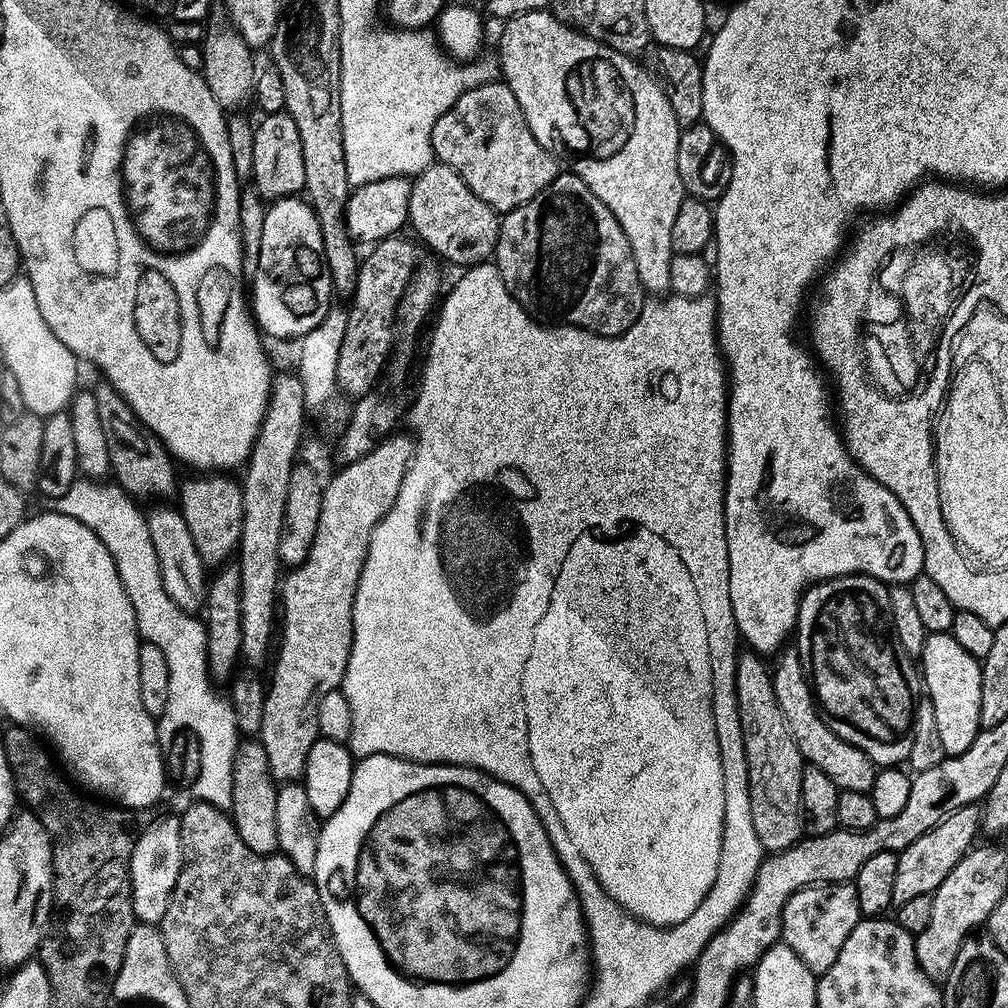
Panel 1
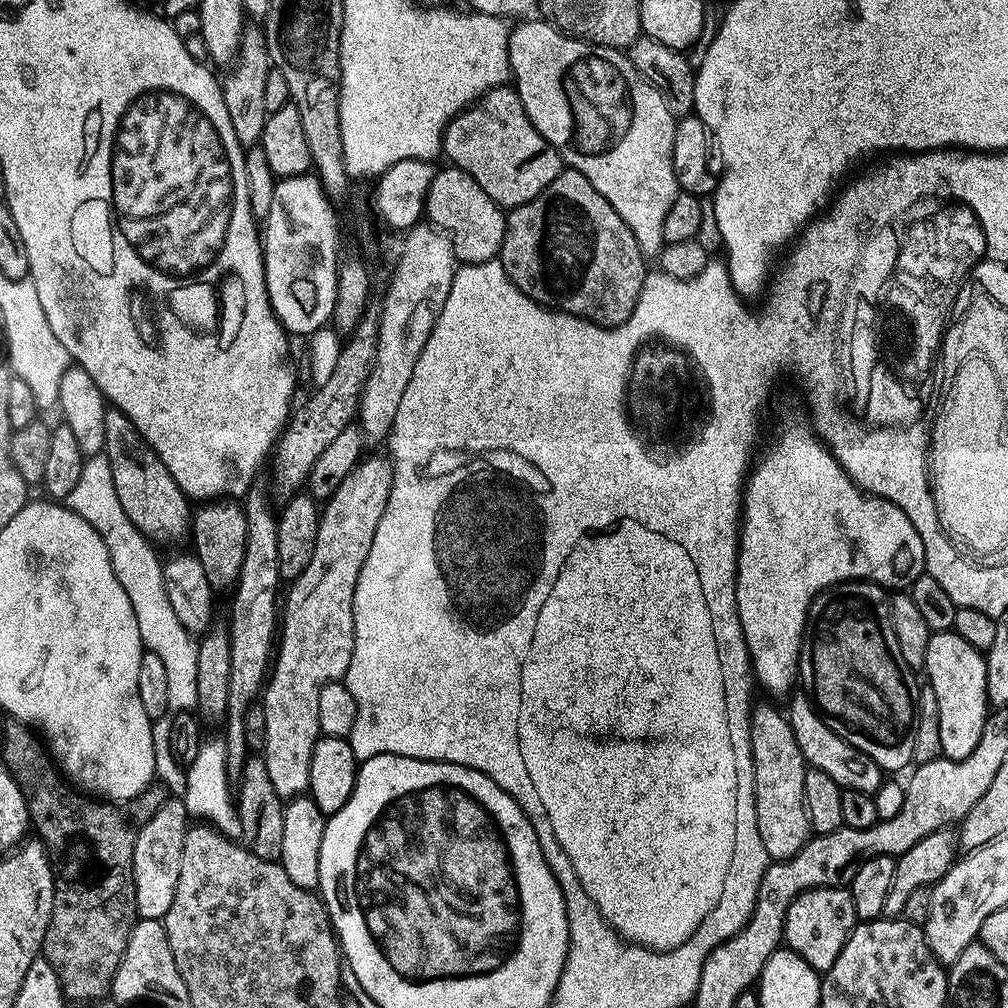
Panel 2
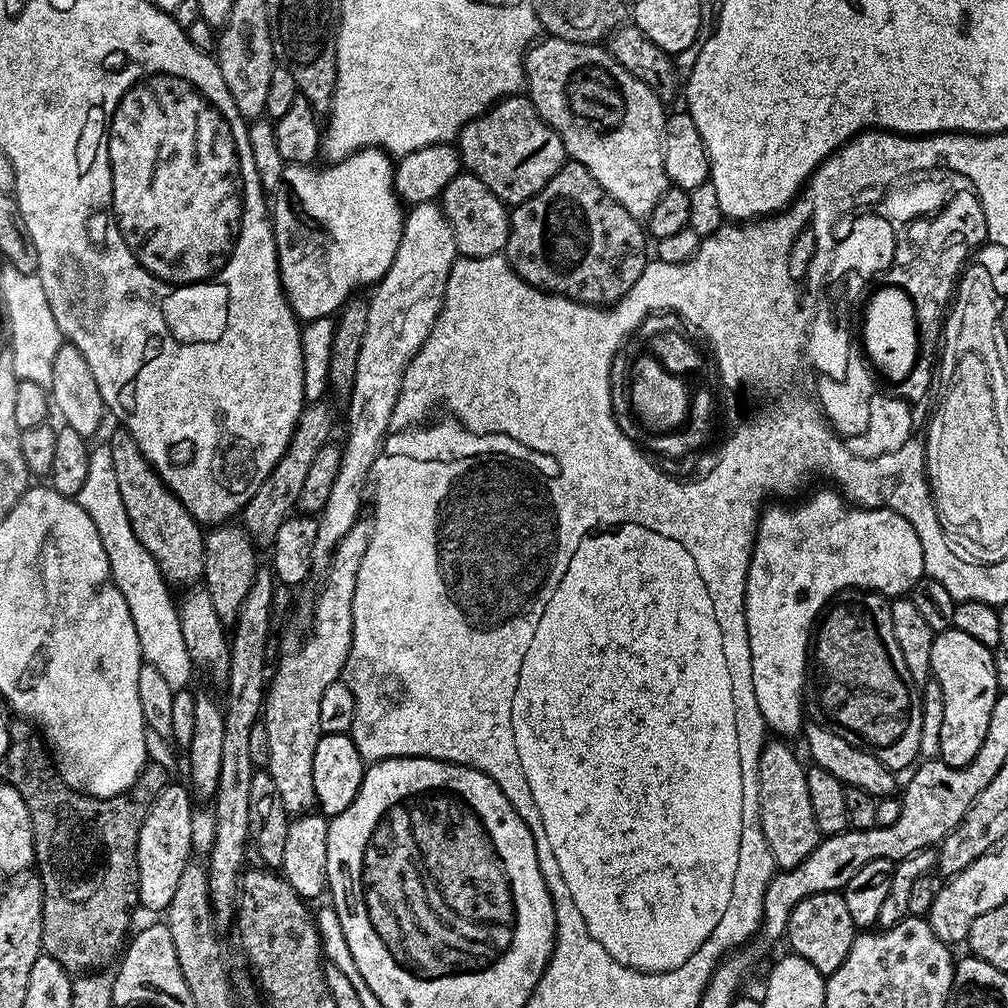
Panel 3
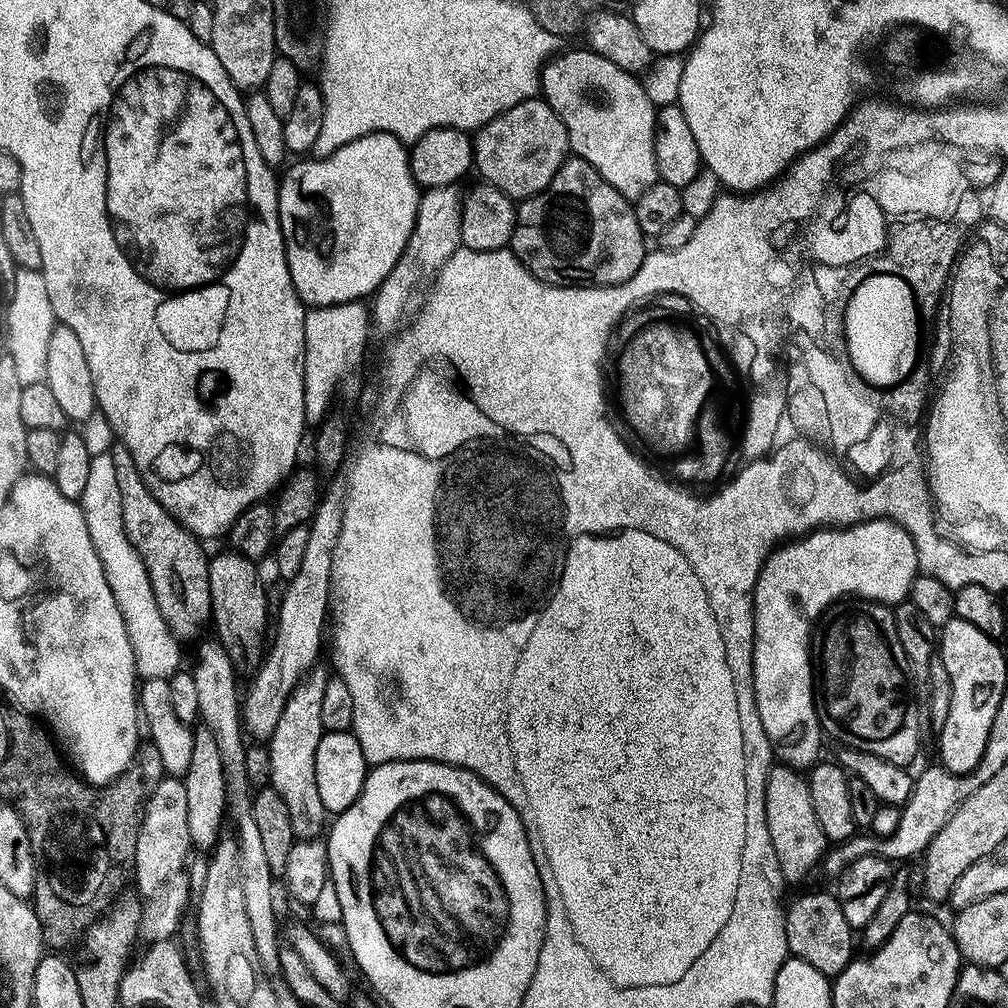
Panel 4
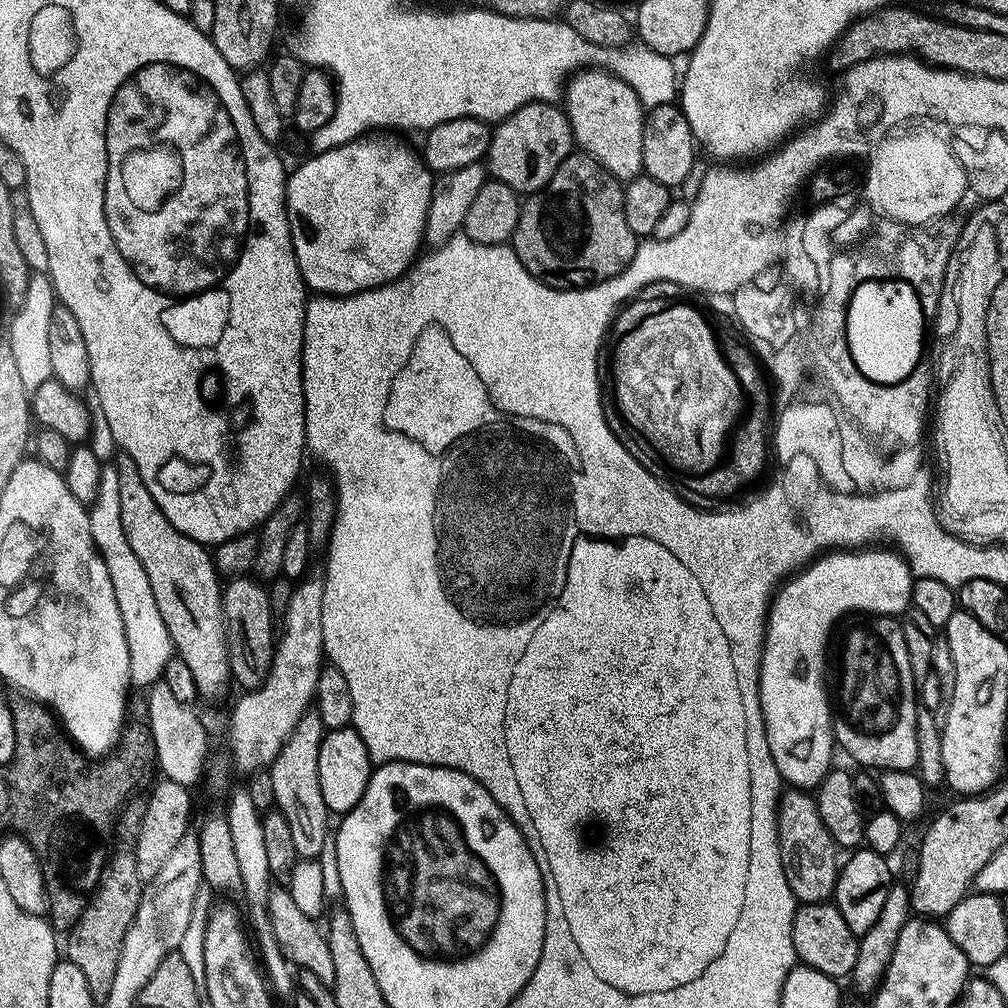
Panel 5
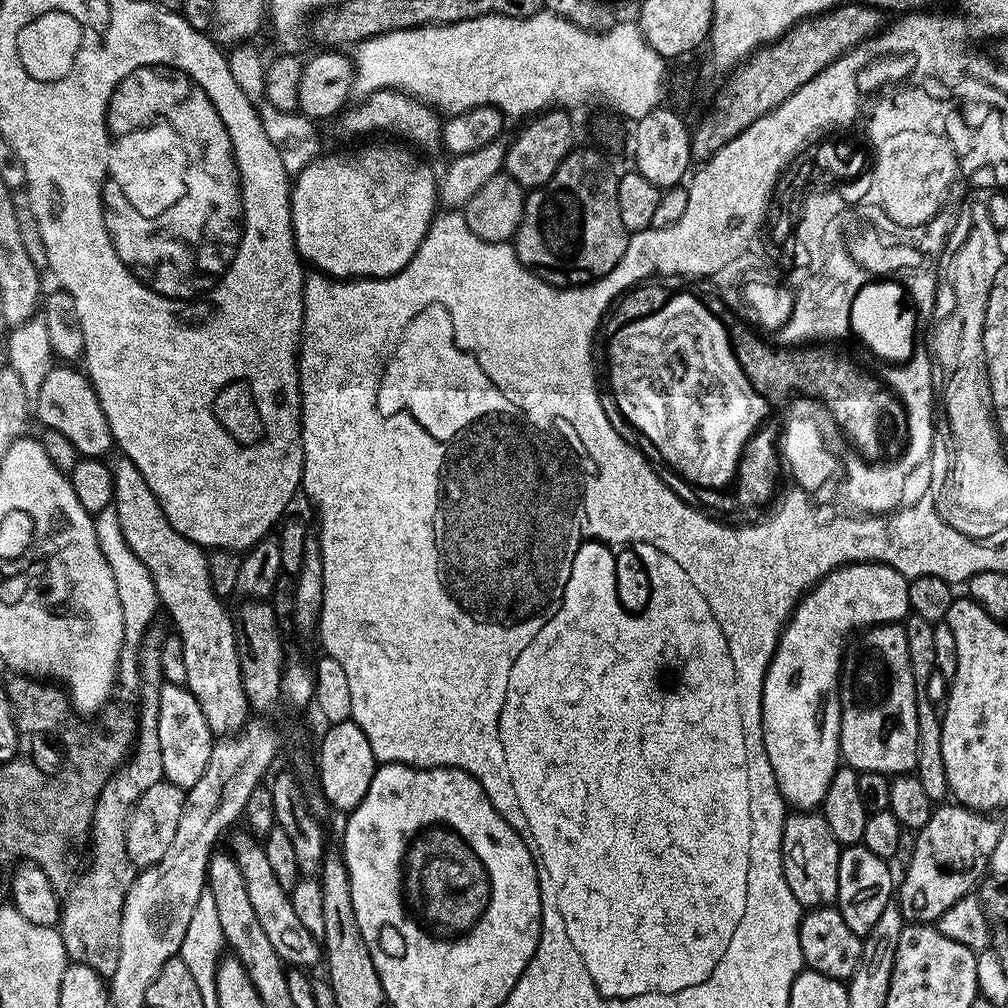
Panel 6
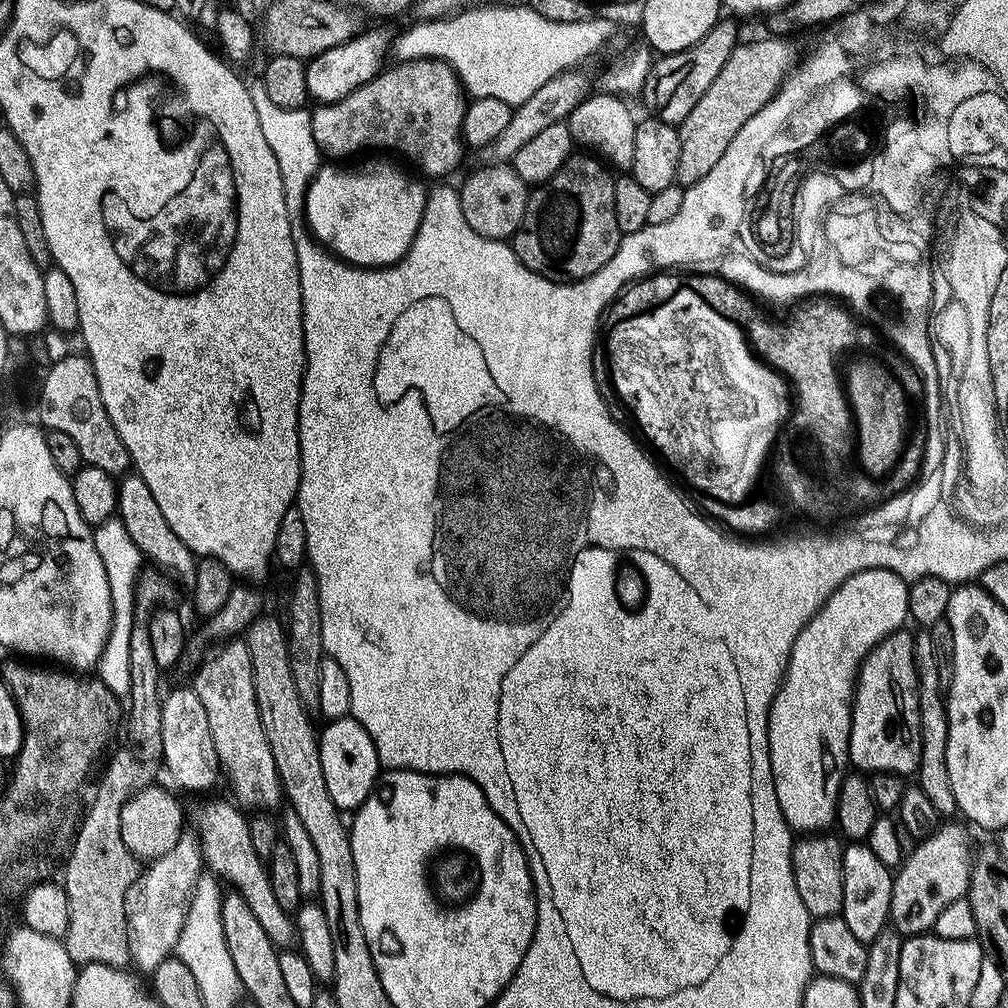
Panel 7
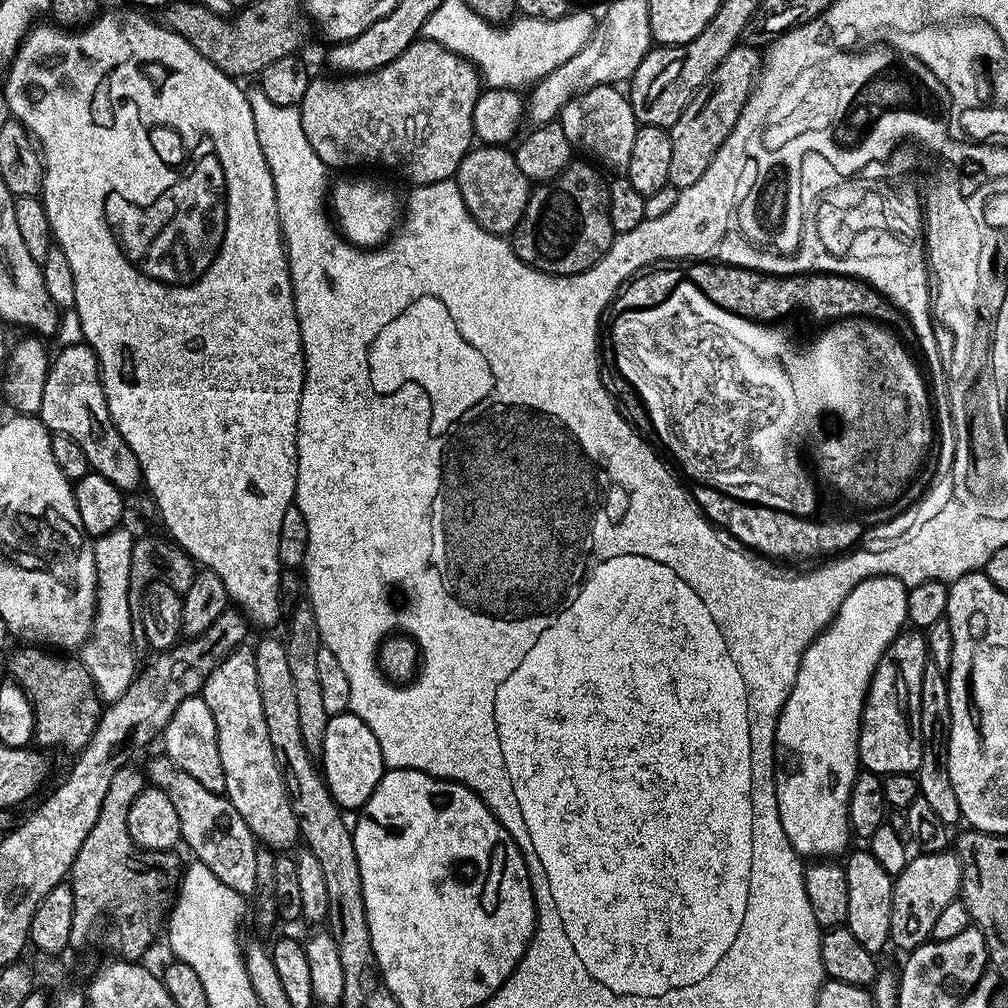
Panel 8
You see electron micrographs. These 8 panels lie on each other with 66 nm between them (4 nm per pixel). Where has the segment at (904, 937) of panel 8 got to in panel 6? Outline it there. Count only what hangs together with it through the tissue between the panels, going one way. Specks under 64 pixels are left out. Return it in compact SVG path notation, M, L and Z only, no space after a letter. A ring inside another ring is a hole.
M959 802L941 803L933 811L930 822L926 822L926 826L915 833L910 864L903 869L904 877L901 880L899 877L898 880L898 903L905 921L932 924L942 914L946 914L946 910L950 910L954 902L969 895L981 883L980 875L989 871L992 855L998 846L998 838L1006 830L1005 825L1000 825L998 821L992 819L996 818L977 812L974 808L965 808Z

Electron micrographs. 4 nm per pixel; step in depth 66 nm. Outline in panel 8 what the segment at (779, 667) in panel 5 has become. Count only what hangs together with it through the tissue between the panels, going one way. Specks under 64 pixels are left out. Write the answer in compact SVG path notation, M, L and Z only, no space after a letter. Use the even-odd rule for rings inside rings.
M875 576L862 581L850 590L850 594L846 594L828 627L817 634L800 655L794 684L776 718L774 749L778 818L782 822L782 830L786 830L792 851L801 857L836 858L840 851L843 853L849 847L848 799L858 771L856 742L860 737L864 697L868 694L868 683L872 681L880 655L905 627L907 597L908 588L898 578Z

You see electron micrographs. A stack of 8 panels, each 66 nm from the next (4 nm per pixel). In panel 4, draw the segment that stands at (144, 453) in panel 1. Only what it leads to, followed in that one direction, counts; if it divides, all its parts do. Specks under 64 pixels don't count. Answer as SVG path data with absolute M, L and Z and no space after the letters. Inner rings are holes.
M117 443L115 447L111 449L111 453L114 470L118 473L118 490L122 490L120 508L125 538L134 550L138 550L150 574L150 584L164 621L177 640L187 642L194 639L199 634L200 627L204 623L207 625L212 618L209 553L204 553L205 545L187 532L148 489L130 450L126 450L126 446L121 443Z

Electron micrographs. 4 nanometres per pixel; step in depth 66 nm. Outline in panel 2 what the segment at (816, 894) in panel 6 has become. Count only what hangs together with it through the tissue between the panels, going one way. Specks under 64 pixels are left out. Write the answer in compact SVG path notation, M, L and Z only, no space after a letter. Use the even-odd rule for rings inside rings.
M757 703L752 709L750 722L750 746L752 747L752 765L754 766L754 794L756 795L756 817L758 818L758 835L762 837L762 846L766 846L769 861L785 860L806 842L812 839L814 833L810 826L810 818L806 814L804 789L806 770L809 765L804 763L802 750L798 750L798 742L794 738L794 730L788 725L788 717L772 704Z

